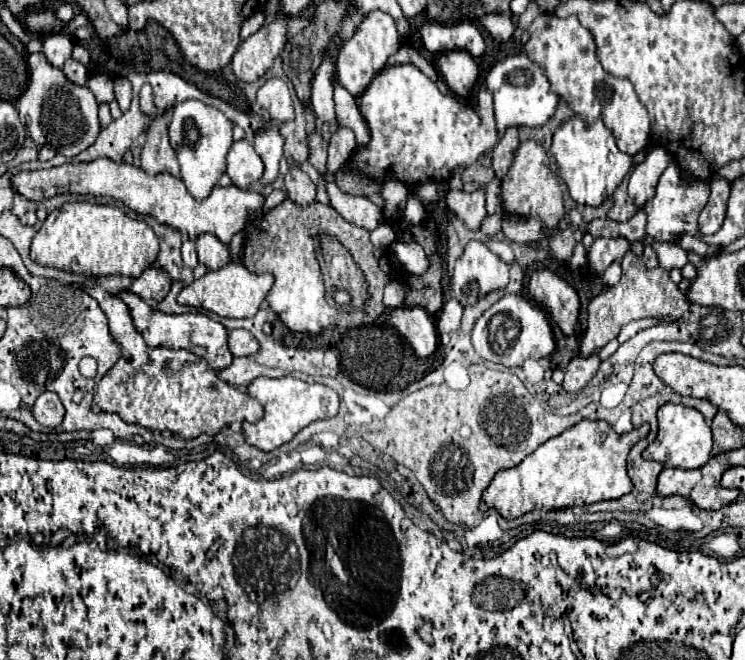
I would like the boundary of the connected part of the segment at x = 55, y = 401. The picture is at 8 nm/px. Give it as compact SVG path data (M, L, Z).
M43 392L35 400L31 412L33 412L35 420L47 428L57 428L65 416L65 408L55 392Z

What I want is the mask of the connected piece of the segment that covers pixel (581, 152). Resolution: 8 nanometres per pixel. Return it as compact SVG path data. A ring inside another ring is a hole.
M569 118L563 122L553 134L551 152L557 160L559 174L563 176L571 198L581 206L601 206L633 166L631 156L617 148L611 130L603 124L601 118L591 126L585 126L579 118Z

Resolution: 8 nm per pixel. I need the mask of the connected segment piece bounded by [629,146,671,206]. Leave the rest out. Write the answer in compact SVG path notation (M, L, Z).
M655 146L647 154L647 158L633 168L629 176L629 198L633 198L637 206L643 206L647 200L655 196L655 186L659 182L659 176L669 166L669 162L671 154L665 148Z

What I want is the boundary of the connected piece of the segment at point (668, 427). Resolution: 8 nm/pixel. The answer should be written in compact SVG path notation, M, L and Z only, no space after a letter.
M663 404L657 410L657 422L659 422L657 438L641 454L645 460L657 460L667 468L681 468L681 470L695 470L709 462L711 428L705 424L701 412L681 404Z

